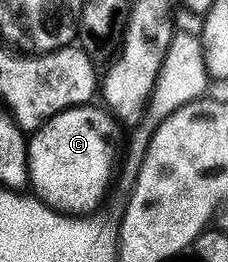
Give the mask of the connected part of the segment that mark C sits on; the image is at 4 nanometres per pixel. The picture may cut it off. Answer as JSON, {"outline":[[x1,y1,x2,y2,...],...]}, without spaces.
{"outline":[[96,104,80,105,74,109,63,111,55,115,41,129,30,136,29,140,29,182,30,188,41,204,48,205,50,209,68,214,72,211,77,215,85,215,88,209,96,205,104,206,111,193,111,186,115,181,113,164,117,157,113,154,113,125,115,121,104,108]]}

